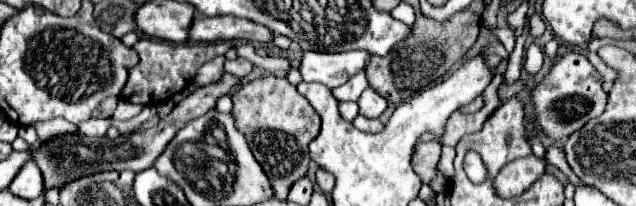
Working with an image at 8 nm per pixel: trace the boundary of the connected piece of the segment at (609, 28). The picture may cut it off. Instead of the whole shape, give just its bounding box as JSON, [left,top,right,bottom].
[591,19,619,39]

